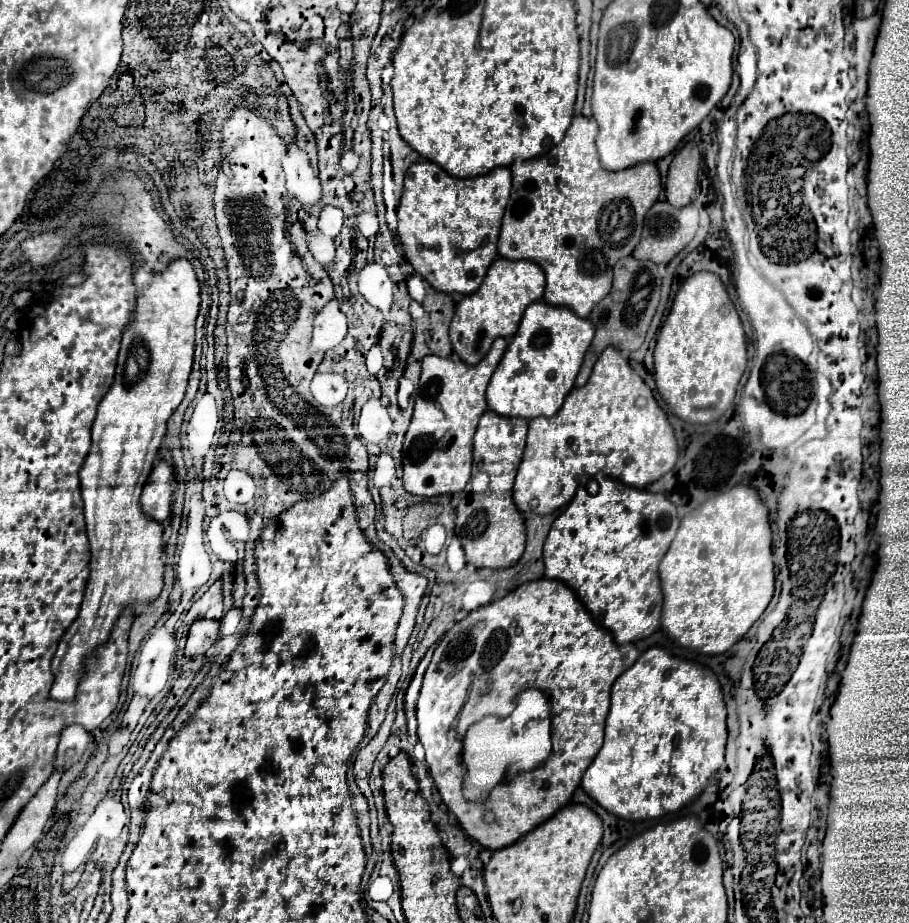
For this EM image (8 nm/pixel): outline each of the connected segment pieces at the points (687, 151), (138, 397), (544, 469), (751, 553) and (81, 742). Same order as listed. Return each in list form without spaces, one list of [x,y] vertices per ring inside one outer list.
[[[694,142],[684,144],[676,152],[670,164],[670,170],[668,170],[668,178],[666,178],[666,202],[668,204],[676,208],[684,208],[692,202],[694,190],[698,186],[700,160],[702,160],[702,154]]]
[[[176,258],[162,272],[140,266],[134,274],[134,284],[134,316],[122,334],[116,378],[110,392],[98,404],[92,426],[92,450],[80,470],[92,560],[80,614],[62,636],[52,660],[56,682],[50,698],[58,702],[74,700],[86,656],[108,640],[122,610],[130,606],[134,612],[140,612],[162,590],[162,524],[142,512],[140,494],[162,446],[166,422],[186,392],[194,356],[200,286],[188,258]]]
[[[606,348],[594,364],[592,376],[586,386],[574,388],[564,400],[564,406],[558,410],[558,414],[554,414],[552,418],[536,418],[528,422],[528,440],[514,482],[514,504],[522,514],[552,514],[564,508],[574,498],[584,478],[594,478],[596,474],[616,478],[632,488],[646,488],[648,484],[670,472],[676,464],[676,458],[678,444],[674,438],[674,430],[666,414],[654,400],[650,388],[630,368],[628,358],[620,350]]]
[[[738,484],[726,490],[694,512],[690,512],[678,528],[678,534],[660,562],[662,582],[662,630],[682,648],[690,648],[708,656],[728,652],[750,626],[762,616],[774,594],[774,562],[772,562],[772,530],[768,522],[768,508],[762,504],[758,492],[750,486]]]
[[[68,726],[64,728],[64,732],[60,734],[60,744],[58,744],[58,752],[56,752],[56,768],[70,768],[72,764],[76,764],[82,756],[82,752],[86,750],[88,742],[90,742],[90,732],[84,732],[82,726]]]

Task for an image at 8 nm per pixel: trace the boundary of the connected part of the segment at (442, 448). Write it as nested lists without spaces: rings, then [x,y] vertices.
[[[498,338],[484,360],[476,366],[466,366],[456,356],[426,356],[422,360],[422,378],[416,392],[414,416],[402,448],[402,480],[408,494],[432,498],[438,494],[456,494],[464,490],[472,474],[472,438],[480,416],[486,412],[486,386],[506,346],[508,342]]]

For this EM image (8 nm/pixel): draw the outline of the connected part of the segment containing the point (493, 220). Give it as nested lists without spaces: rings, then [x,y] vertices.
[[[428,160],[416,162],[408,168],[404,180],[404,194],[396,210],[398,236],[404,246],[406,260],[414,266],[416,274],[420,274],[434,290],[440,290],[444,294],[458,292],[468,296],[480,288],[488,266],[494,262],[498,254],[496,242],[500,234],[502,214],[510,198],[510,184],[512,180],[508,168],[498,168],[478,178],[452,178],[438,164]]]

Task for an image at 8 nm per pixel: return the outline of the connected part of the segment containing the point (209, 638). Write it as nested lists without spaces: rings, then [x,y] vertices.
[[[204,618],[196,620],[188,632],[184,656],[196,658],[206,654],[206,650],[216,642],[218,634],[220,634],[220,624],[216,620],[204,620]]]

